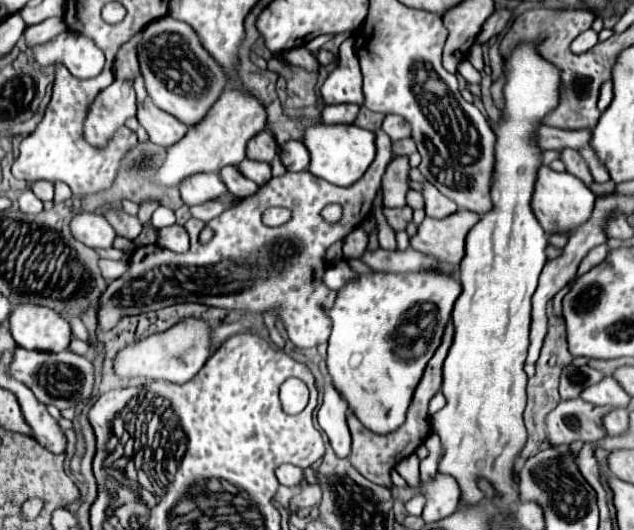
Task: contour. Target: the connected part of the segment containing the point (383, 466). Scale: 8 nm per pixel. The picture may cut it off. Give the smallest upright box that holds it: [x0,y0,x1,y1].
[347,320,454,486]

